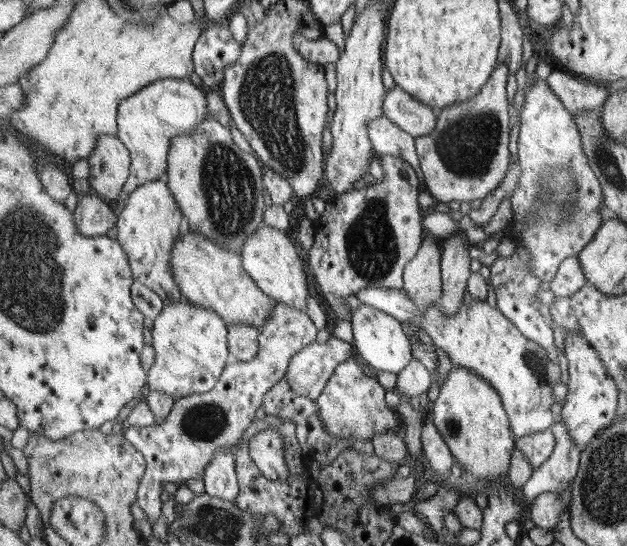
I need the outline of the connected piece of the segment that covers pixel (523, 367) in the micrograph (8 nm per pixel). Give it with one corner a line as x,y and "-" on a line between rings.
363,288
356,297
364,305
382,309
404,324
428,332
435,348
445,350
454,367
474,369
486,377
502,397
516,438
545,432
555,424
554,414
550,411
556,400
554,386
562,380
562,368
541,344
528,338
498,306
492,308
486,299
472,297
470,306
463,302
455,315
447,317
440,302
422,308
404,288

